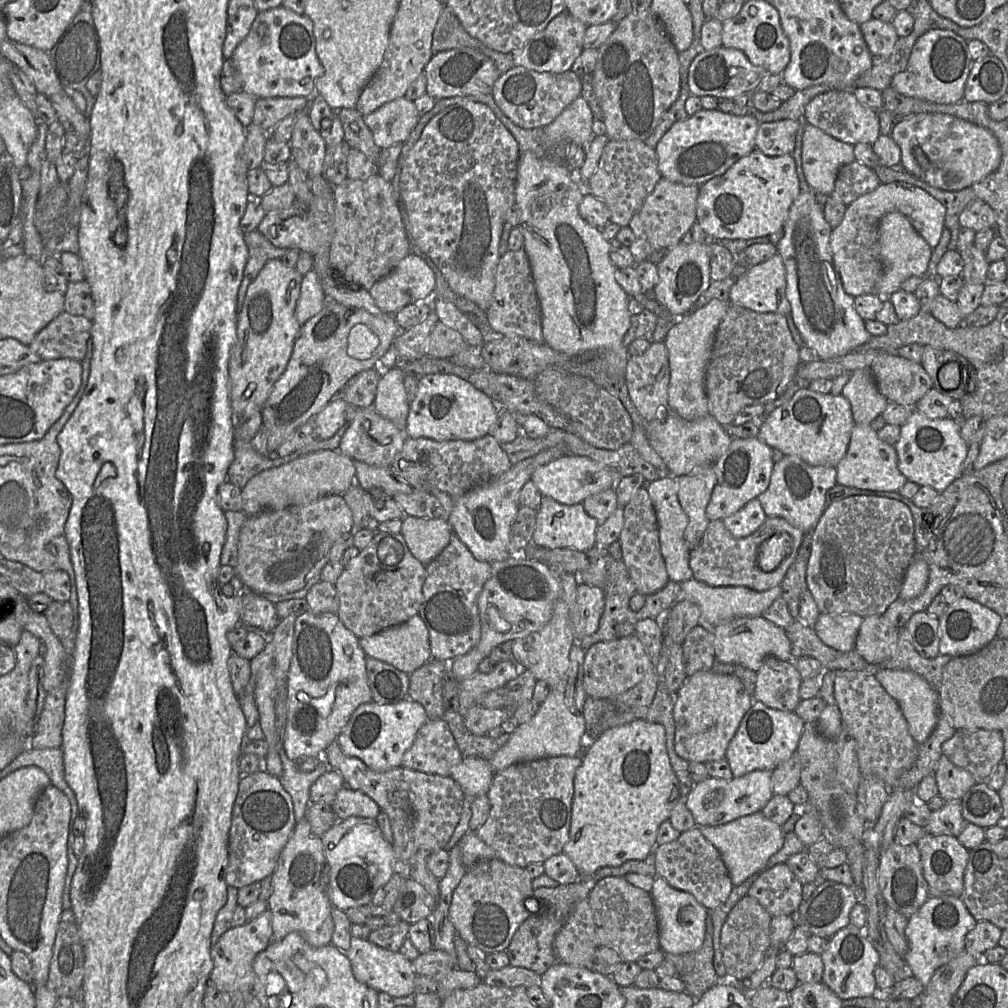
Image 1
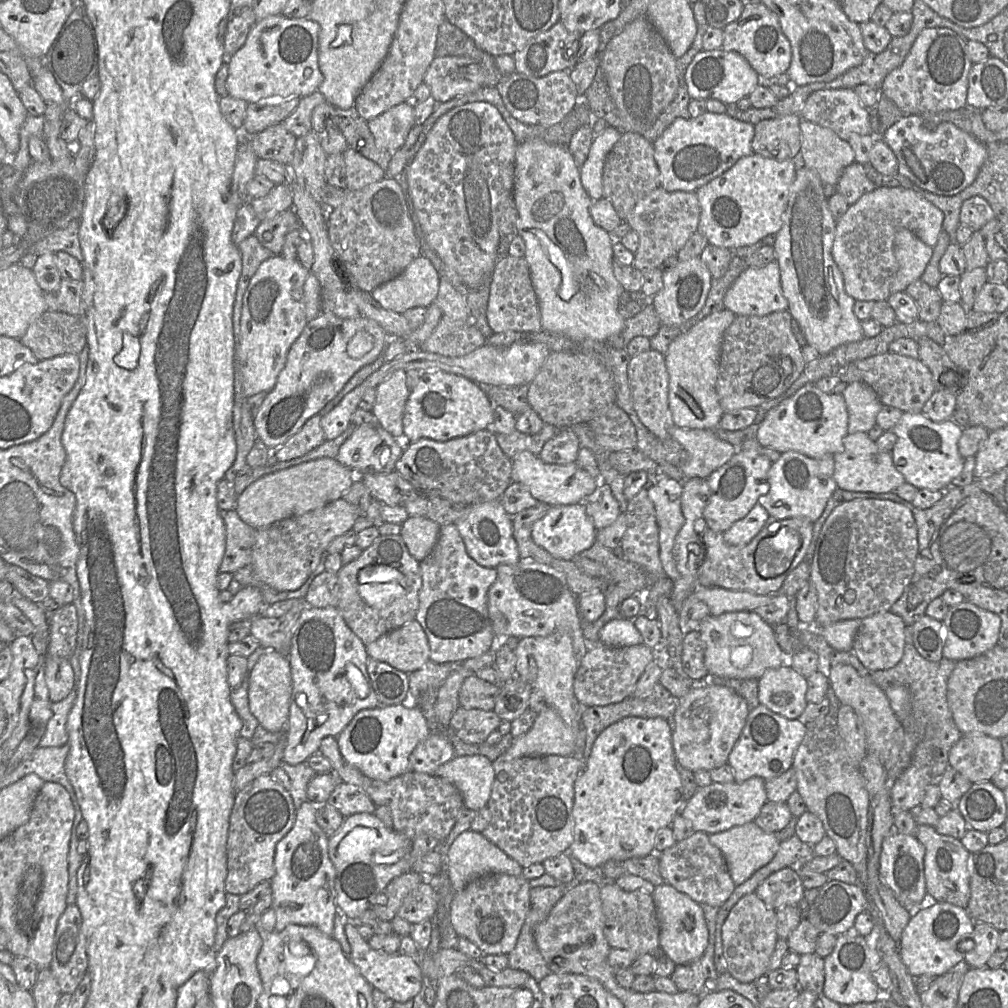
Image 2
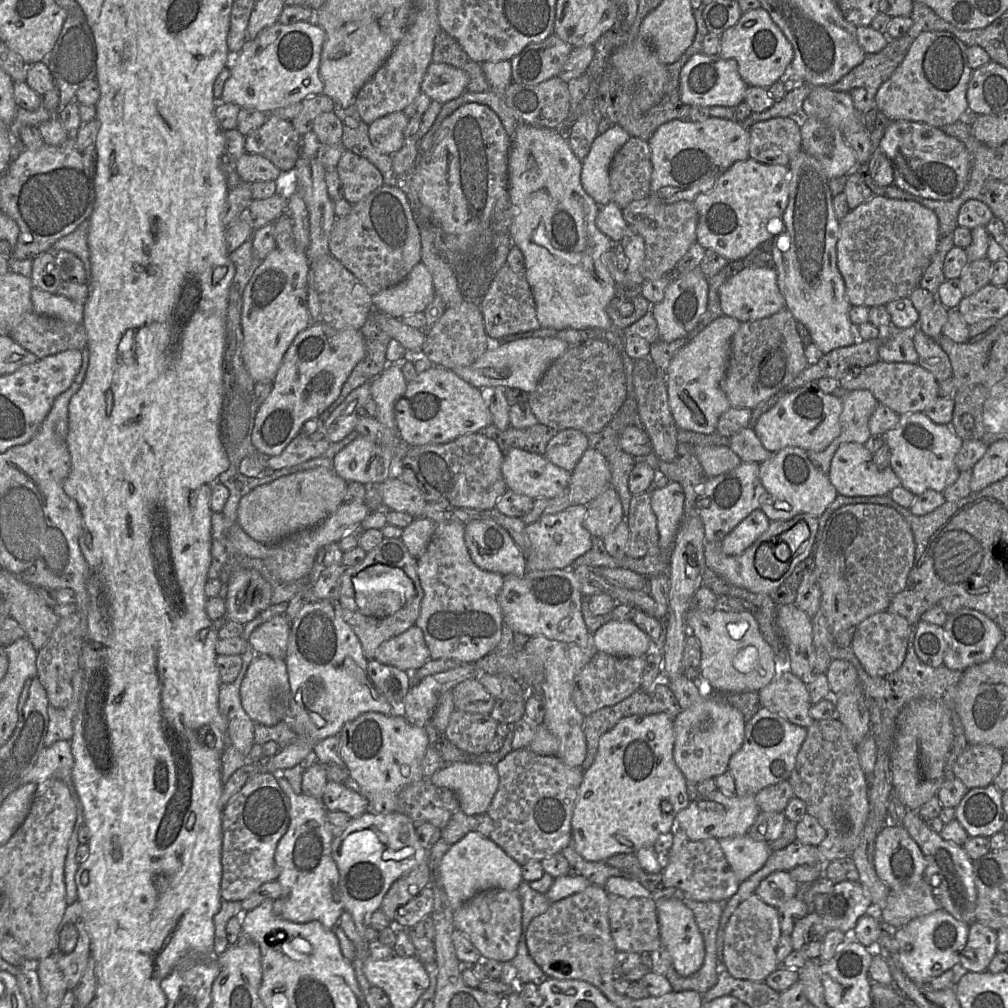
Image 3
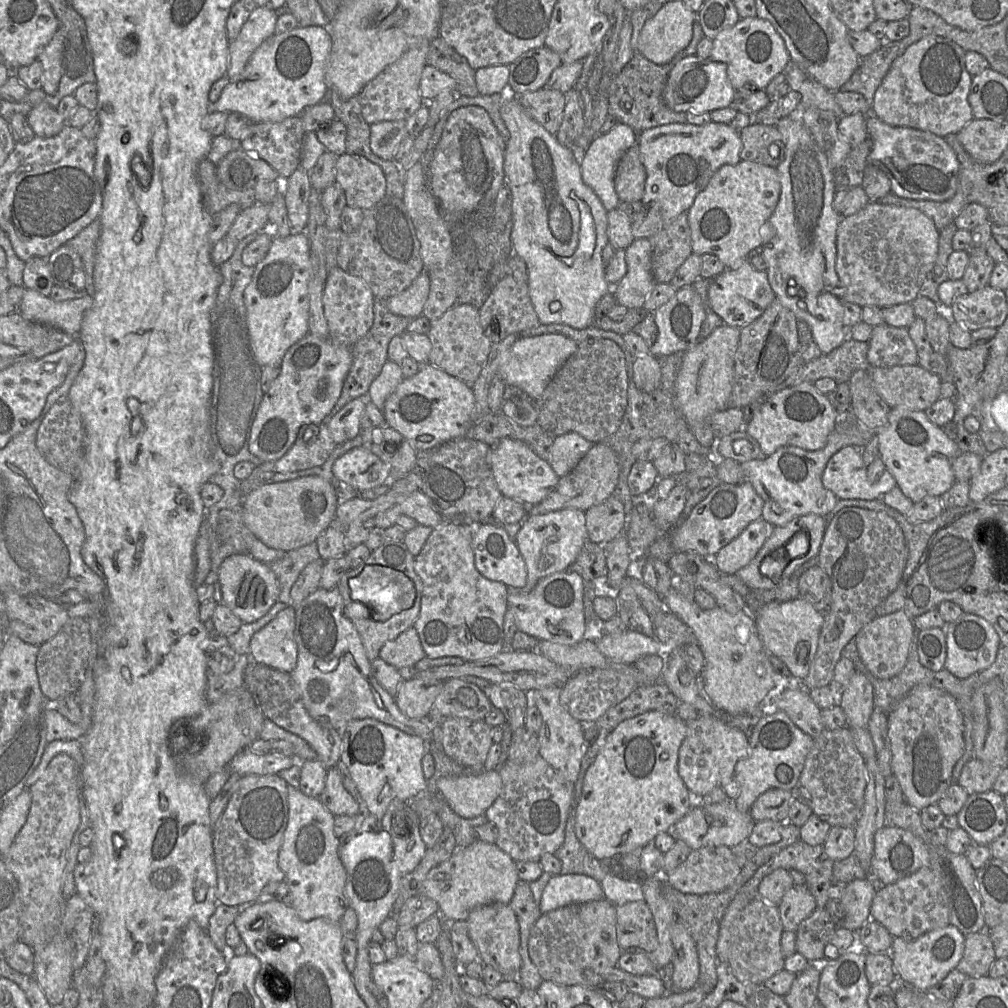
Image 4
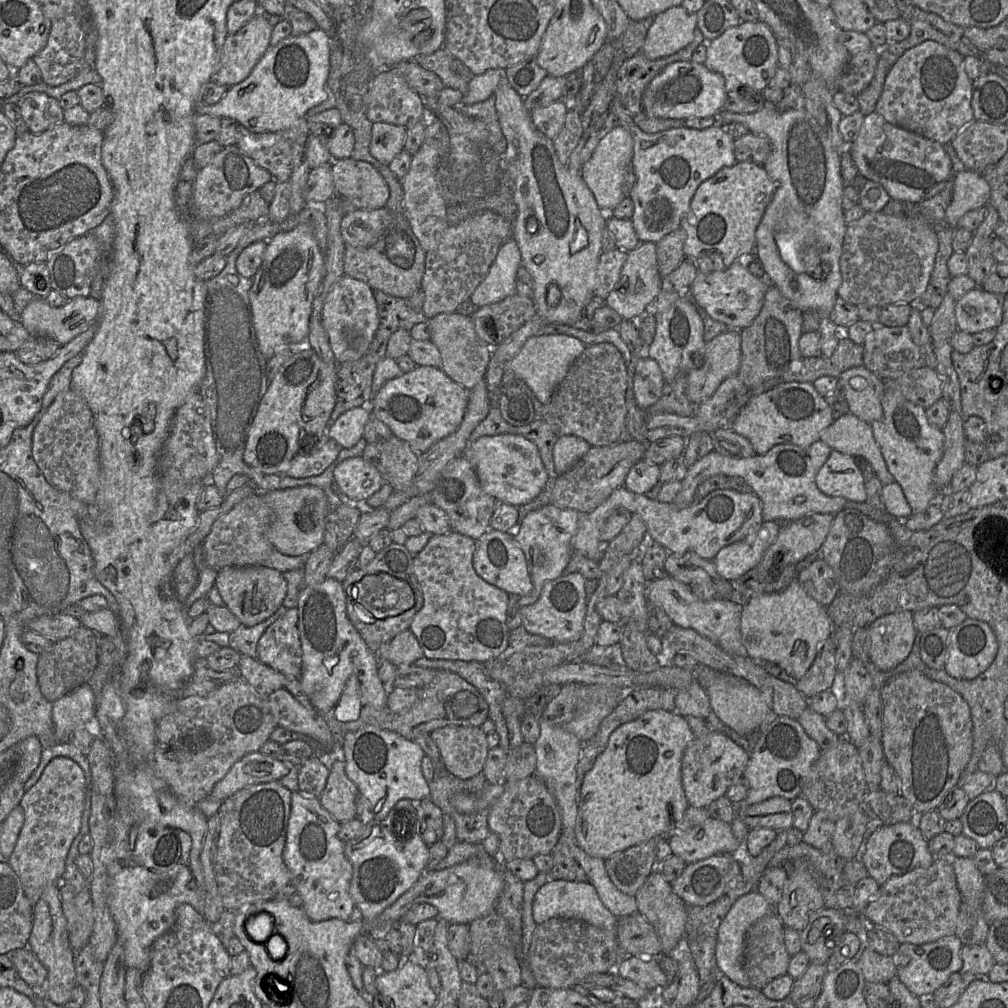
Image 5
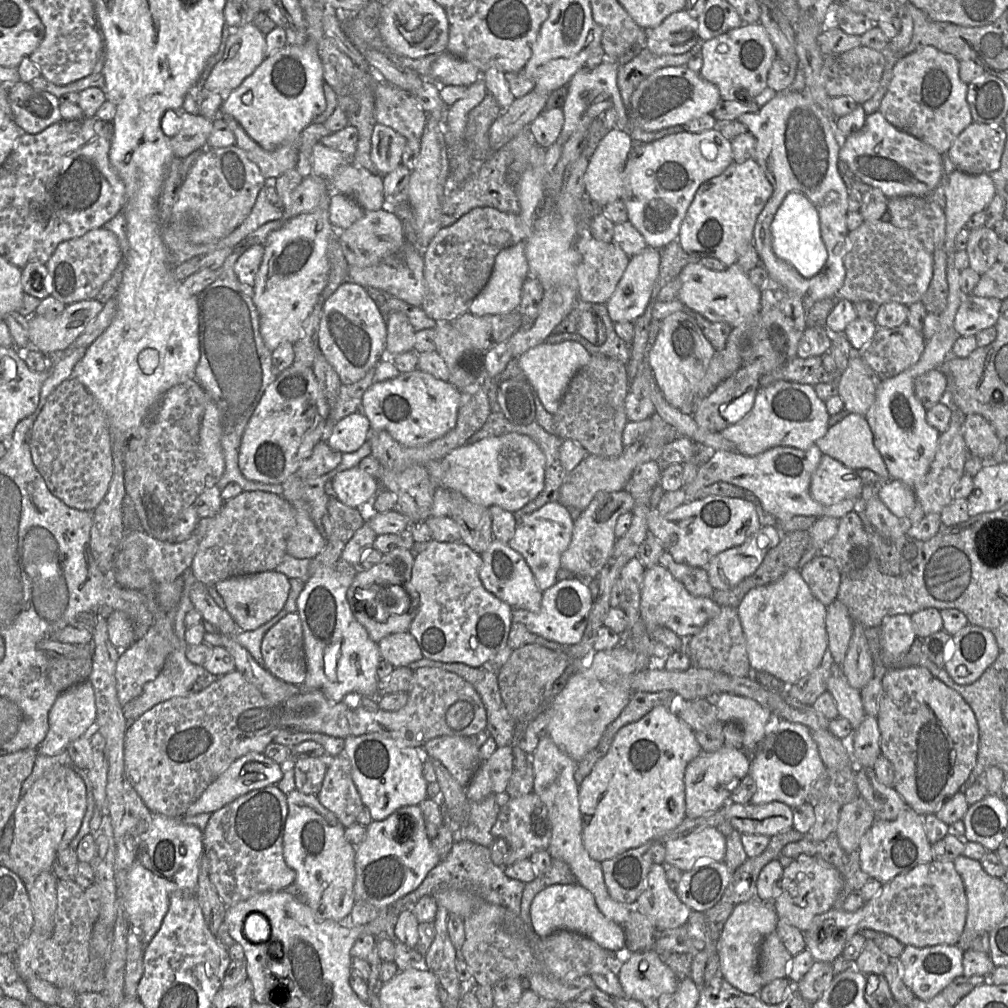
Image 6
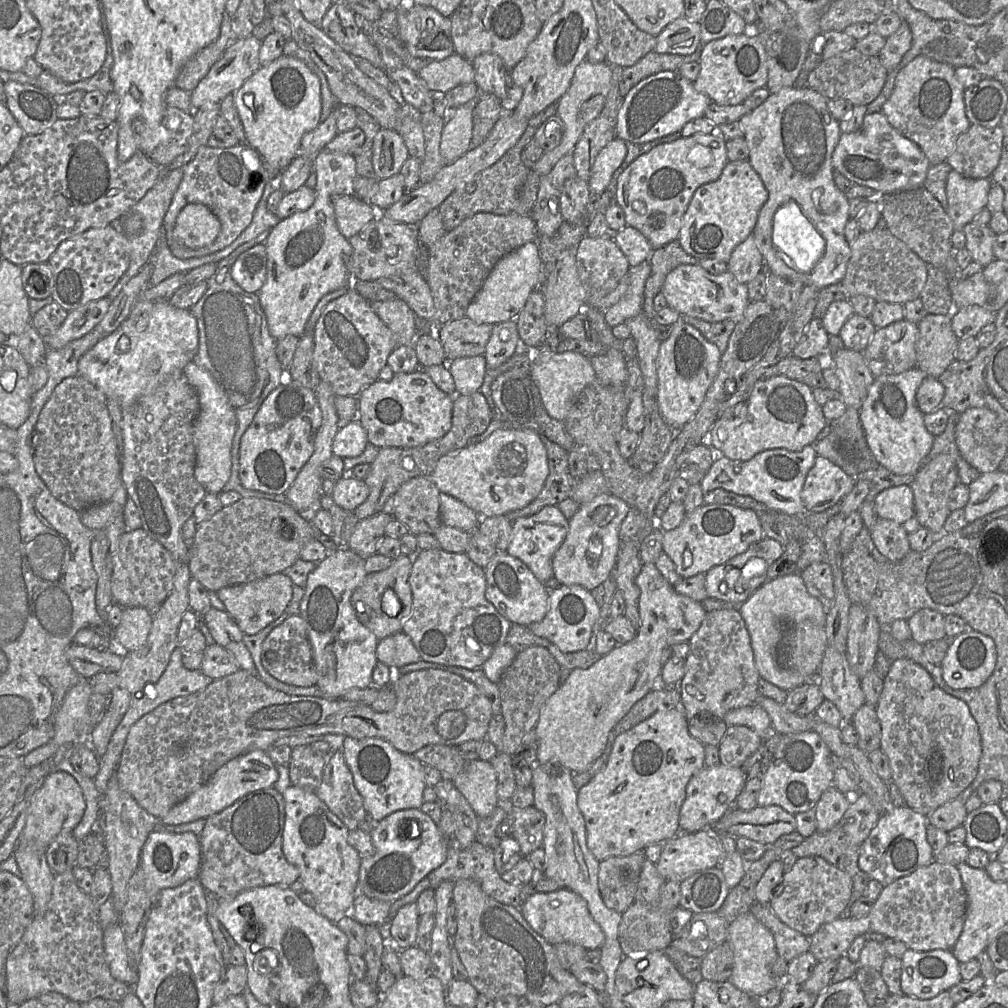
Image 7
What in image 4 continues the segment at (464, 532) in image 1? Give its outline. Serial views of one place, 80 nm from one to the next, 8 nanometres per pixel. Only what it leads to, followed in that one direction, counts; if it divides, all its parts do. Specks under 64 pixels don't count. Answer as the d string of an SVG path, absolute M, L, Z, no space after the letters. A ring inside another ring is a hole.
M575 432L557 436L551 445L549 463L560 478L568 475L590 450L592 443ZM493 523L473 528L472 550L479 573L488 580L521 589L527 584L526 564L515 541Z

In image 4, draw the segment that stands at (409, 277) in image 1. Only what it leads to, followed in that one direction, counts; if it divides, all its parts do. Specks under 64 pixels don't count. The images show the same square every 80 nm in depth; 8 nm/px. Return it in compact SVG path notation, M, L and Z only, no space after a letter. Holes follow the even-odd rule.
M424 269L401 293L389 297L385 303L390 312L409 318L422 314L424 304L430 291L428 272Z

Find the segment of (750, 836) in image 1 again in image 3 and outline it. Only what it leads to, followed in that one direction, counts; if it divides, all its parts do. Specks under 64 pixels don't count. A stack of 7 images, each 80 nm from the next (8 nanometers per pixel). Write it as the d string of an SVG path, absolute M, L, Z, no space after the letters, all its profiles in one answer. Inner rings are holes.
M747 834L721 838L718 842L740 883L760 870L772 853L769 843L756 841Z

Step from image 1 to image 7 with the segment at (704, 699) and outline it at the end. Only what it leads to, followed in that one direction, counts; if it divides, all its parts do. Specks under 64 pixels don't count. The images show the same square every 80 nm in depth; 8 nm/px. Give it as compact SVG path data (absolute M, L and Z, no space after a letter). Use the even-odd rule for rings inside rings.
M719 764L704 767L689 780L686 796L679 812L679 828L683 833L695 833L708 829L735 805L736 798L747 781L747 773L741 767Z

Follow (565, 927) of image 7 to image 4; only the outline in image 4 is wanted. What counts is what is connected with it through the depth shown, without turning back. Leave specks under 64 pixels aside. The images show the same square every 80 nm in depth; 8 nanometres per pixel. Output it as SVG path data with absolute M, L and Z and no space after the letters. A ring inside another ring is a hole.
M566 874L552 876L546 884L540 902L541 914L578 903L606 899L600 884L593 878Z

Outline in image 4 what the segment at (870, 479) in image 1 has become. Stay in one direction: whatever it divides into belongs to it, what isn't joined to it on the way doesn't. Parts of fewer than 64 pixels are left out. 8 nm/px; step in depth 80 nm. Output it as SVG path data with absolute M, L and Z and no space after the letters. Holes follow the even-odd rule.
M851 445L841 448L829 459L822 474L822 484L838 499L863 500L882 499L897 486L888 470L877 482L870 483L861 450Z

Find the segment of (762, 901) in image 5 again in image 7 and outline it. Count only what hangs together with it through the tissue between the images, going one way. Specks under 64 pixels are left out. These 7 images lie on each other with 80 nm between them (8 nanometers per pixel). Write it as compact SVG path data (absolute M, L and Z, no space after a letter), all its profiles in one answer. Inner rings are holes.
M749 911L729 924L726 941L734 955L734 967L729 982L753 998L760 997L781 983L772 974L772 966L779 957L772 933Z

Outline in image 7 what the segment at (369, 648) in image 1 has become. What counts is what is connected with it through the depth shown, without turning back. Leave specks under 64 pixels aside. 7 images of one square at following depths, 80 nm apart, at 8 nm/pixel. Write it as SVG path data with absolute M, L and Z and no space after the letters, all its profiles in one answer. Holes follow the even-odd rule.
M403 631L396 632L379 640L376 656L378 662L394 670L421 660L411 637Z

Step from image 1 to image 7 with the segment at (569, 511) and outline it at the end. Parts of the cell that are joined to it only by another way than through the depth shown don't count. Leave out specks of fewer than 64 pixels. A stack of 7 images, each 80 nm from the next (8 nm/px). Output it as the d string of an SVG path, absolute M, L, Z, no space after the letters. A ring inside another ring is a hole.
M546 506L532 516L522 517L512 522L512 536L506 552L521 560L536 579L545 584L554 577L552 559L565 540L568 529L569 520L559 508L557 506Z

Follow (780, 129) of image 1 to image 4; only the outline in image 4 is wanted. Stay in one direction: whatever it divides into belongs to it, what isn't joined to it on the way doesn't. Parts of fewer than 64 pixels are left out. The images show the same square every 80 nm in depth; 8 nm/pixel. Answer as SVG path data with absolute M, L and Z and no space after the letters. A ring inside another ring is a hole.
M750 123L740 132L740 159L776 167L785 156L785 144L774 124Z

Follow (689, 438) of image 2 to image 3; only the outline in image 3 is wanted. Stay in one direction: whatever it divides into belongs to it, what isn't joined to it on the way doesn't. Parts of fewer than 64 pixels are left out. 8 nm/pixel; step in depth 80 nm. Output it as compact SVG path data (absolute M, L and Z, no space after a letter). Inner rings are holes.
M696 445L694 451L707 478L728 473L741 463L728 446Z

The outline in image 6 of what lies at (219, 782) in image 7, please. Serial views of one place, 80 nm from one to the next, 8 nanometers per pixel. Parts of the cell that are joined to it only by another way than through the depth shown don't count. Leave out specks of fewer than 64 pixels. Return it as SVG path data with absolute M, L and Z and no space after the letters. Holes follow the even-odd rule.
M250 752L232 762L191 804L183 816L193 816L200 813L213 813L236 798L256 789L277 785L283 778L282 765L275 763L263 753Z

